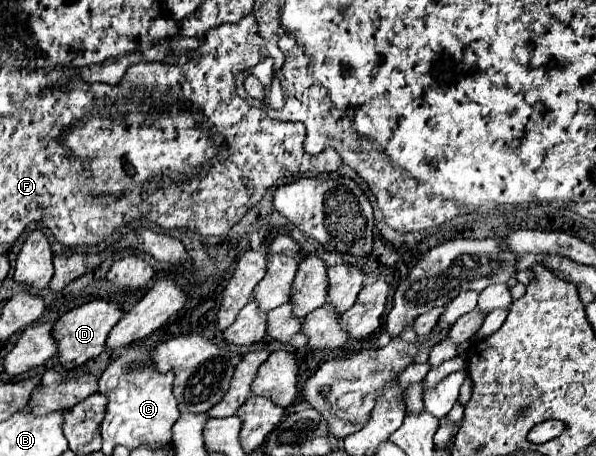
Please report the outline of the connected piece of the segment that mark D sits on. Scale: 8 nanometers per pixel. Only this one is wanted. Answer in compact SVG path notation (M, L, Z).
M93 298L81 306L65 312L55 322L55 340L59 344L59 362L65 368L73 368L73 366L87 362L89 358L95 358L97 354L101 354L111 328L121 320L121 316L123 316L121 306L109 298Z

